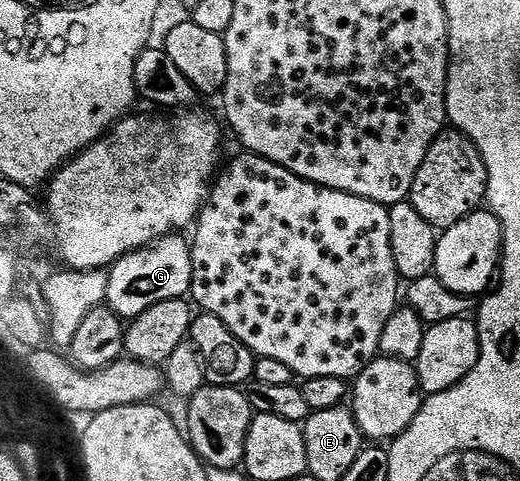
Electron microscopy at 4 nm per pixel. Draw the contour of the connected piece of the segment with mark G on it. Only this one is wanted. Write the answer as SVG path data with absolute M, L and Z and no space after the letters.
M174 232L141 250L125 254L108 267L105 302L123 320L138 318L163 300L185 298L193 288L193 252L188 241Z

